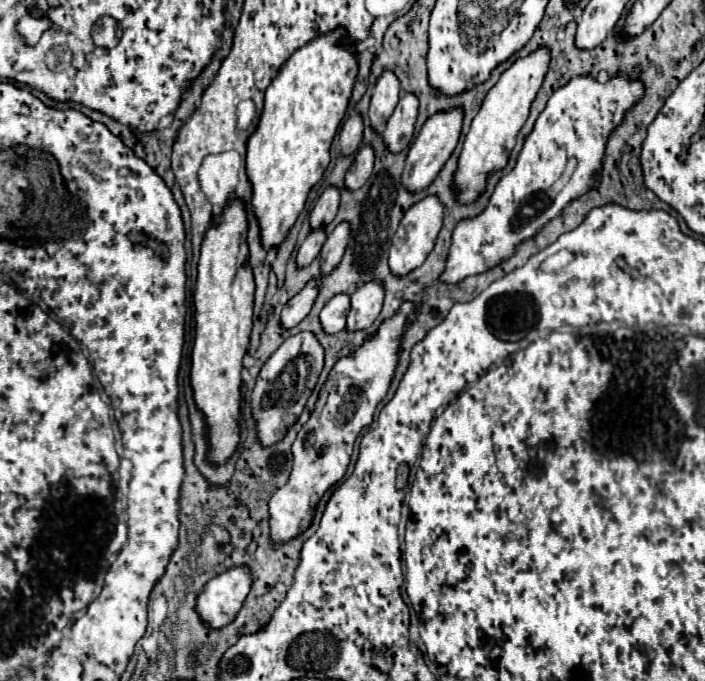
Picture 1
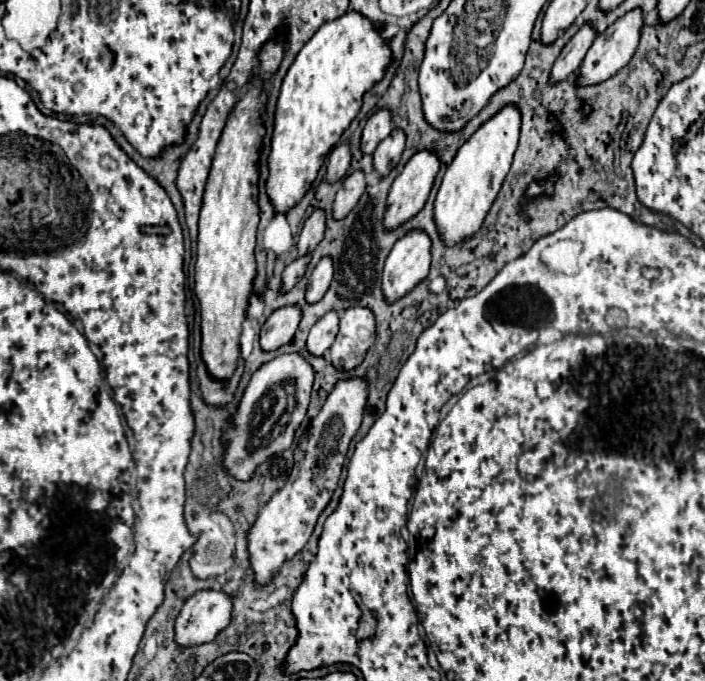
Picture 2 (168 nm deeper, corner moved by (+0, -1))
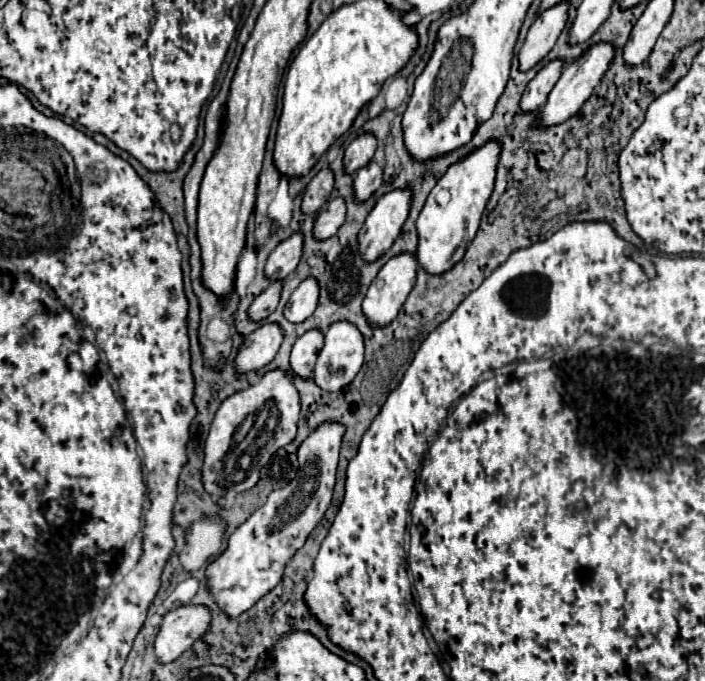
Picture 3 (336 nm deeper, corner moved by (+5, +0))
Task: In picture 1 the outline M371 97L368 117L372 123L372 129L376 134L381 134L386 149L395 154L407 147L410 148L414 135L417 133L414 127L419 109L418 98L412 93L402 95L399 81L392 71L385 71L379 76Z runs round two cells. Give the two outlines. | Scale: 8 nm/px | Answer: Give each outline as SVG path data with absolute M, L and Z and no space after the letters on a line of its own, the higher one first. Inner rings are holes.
M385 71L379 76L368 110L368 117L376 134L382 134L385 131L388 119L398 106L401 96L399 81L392 71Z
M407 93L401 96L398 106L388 119L385 131L381 134L383 143L390 153L400 153L403 149L410 148L417 133L414 127L418 109L418 98L414 94Z

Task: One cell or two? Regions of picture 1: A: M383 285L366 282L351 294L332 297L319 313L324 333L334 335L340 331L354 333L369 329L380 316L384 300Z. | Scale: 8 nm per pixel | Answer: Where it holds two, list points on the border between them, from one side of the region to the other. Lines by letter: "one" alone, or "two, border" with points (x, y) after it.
A: two, border (349, 294), (349, 308), (346, 314), (345, 330)

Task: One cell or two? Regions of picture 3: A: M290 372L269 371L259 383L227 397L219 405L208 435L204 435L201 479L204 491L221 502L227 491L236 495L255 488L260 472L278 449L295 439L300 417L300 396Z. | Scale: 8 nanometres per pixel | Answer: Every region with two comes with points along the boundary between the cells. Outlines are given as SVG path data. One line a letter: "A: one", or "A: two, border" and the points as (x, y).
A: one

